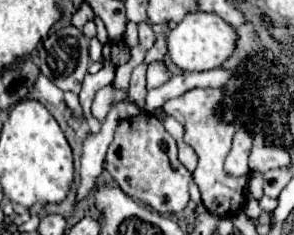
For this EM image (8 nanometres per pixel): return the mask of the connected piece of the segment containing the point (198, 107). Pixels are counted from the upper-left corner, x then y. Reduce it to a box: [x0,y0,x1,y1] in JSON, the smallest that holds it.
[163,89,247,217]

